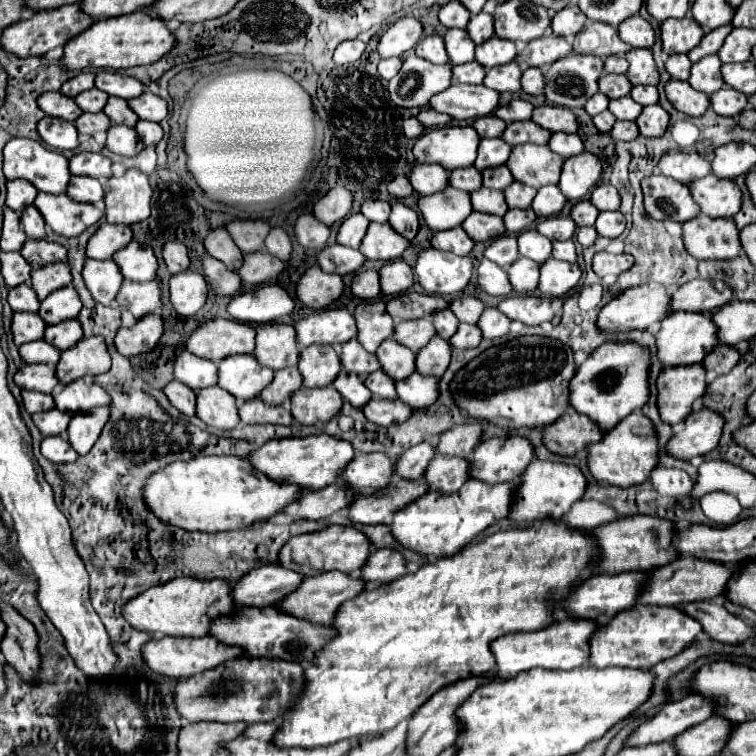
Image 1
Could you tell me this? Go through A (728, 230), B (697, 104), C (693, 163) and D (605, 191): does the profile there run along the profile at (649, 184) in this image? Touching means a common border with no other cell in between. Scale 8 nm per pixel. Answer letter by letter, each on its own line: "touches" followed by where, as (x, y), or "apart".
A: touches (691, 218)
B: apart
C: touches (674, 179)
D: apart

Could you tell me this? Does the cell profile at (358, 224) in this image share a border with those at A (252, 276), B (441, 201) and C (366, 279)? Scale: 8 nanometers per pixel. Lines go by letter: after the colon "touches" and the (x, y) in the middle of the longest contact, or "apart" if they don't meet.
A: apart
B: apart
C: apart

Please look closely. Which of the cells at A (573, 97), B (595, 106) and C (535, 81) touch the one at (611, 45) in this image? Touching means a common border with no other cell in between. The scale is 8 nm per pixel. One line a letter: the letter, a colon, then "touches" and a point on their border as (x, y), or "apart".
A: touches (590, 54)
B: apart
C: apart

